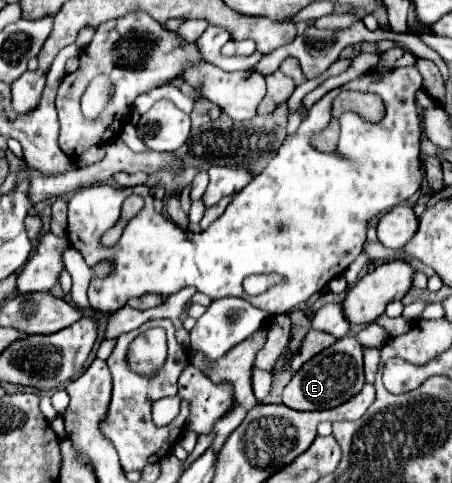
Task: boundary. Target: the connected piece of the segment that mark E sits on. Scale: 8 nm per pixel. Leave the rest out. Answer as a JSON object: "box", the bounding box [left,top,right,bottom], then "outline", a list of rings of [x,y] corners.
{"box":[283,337,363,411],"outline":[[[341,337],[331,347],[311,357],[293,375],[293,379],[283,389],[283,403],[297,411],[331,409],[351,399],[355,393],[361,391],[361,387],[363,387],[363,347],[355,337]]]}

